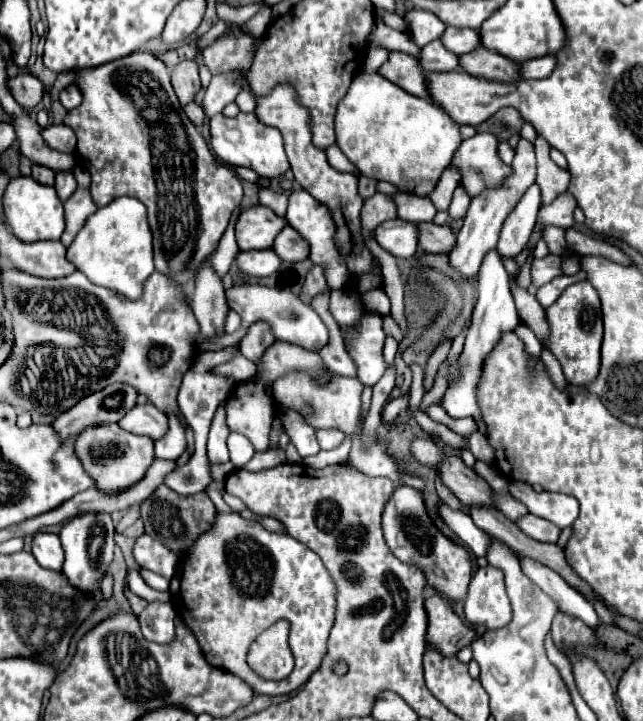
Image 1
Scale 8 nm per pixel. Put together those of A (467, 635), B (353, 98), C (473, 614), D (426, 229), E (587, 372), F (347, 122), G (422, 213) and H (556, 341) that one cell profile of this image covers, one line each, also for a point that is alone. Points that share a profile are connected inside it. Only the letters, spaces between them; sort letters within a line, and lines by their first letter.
A
B F
C
D
E H
G

